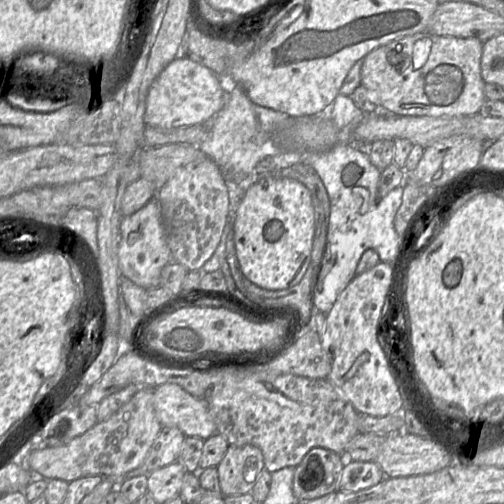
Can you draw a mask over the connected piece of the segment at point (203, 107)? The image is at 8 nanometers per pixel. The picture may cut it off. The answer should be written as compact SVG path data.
M188 57L175 58L149 89L144 121L146 126L161 128L182 128L210 123L225 103L226 92L216 74Z

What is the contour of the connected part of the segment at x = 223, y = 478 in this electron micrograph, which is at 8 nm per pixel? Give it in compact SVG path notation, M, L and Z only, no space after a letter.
M251 444L229 445L216 468L223 496L251 493L265 468L263 454L258 447Z

